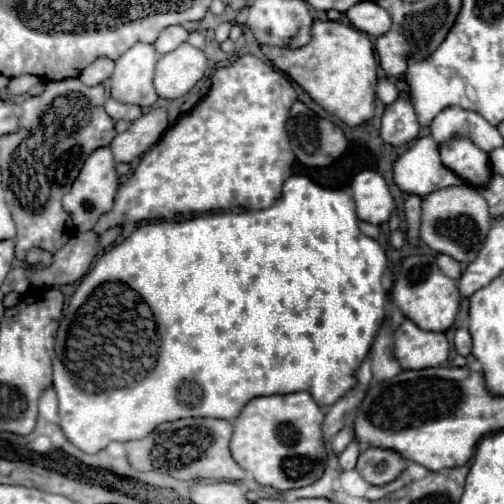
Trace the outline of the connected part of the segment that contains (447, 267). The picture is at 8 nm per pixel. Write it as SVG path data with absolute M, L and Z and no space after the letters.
M437 255L437 265L439 265L439 269L441 269L447 277L451 277L451 279L459 279L461 273L463 273L461 263L453 261L449 255Z

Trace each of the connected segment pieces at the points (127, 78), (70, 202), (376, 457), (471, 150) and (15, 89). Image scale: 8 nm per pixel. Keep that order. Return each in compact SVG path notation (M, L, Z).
M137 43L115 61L111 75L111 97L121 103L141 105L149 109L157 101L153 89L153 71L157 63L157 51L153 45Z
M109 147L95 149L85 159L85 165L81 167L81 173L79 173L77 181L73 183L71 191L63 197L63 209L71 215L75 227L79 231L91 231L93 225L97 223L97 219L103 213L111 211L113 199L115 199L115 193L117 193L117 187L119 187L119 177L117 177L117 171L115 171L115 161L113 161L111 149Z
M369 447L359 455L357 471L371 485L387 485L401 475L405 465L407 463L395 451Z
M453 139L439 145L443 165L455 171L469 185L485 185L491 175L489 157L467 139Z
M21 75L21 77L13 77L11 81L9 81L9 85L7 85L7 93L11 95L11 97L19 97L19 95L25 95L25 93L29 93L29 89L35 85L35 83L39 83L41 79L39 77L35 77L35 75Z

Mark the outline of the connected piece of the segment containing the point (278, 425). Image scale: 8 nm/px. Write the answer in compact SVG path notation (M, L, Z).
M305 391L289 395L269 395L251 399L233 421L231 453L233 459L249 471L257 483L279 491L305 487L321 477L325 445L321 439L323 411Z

